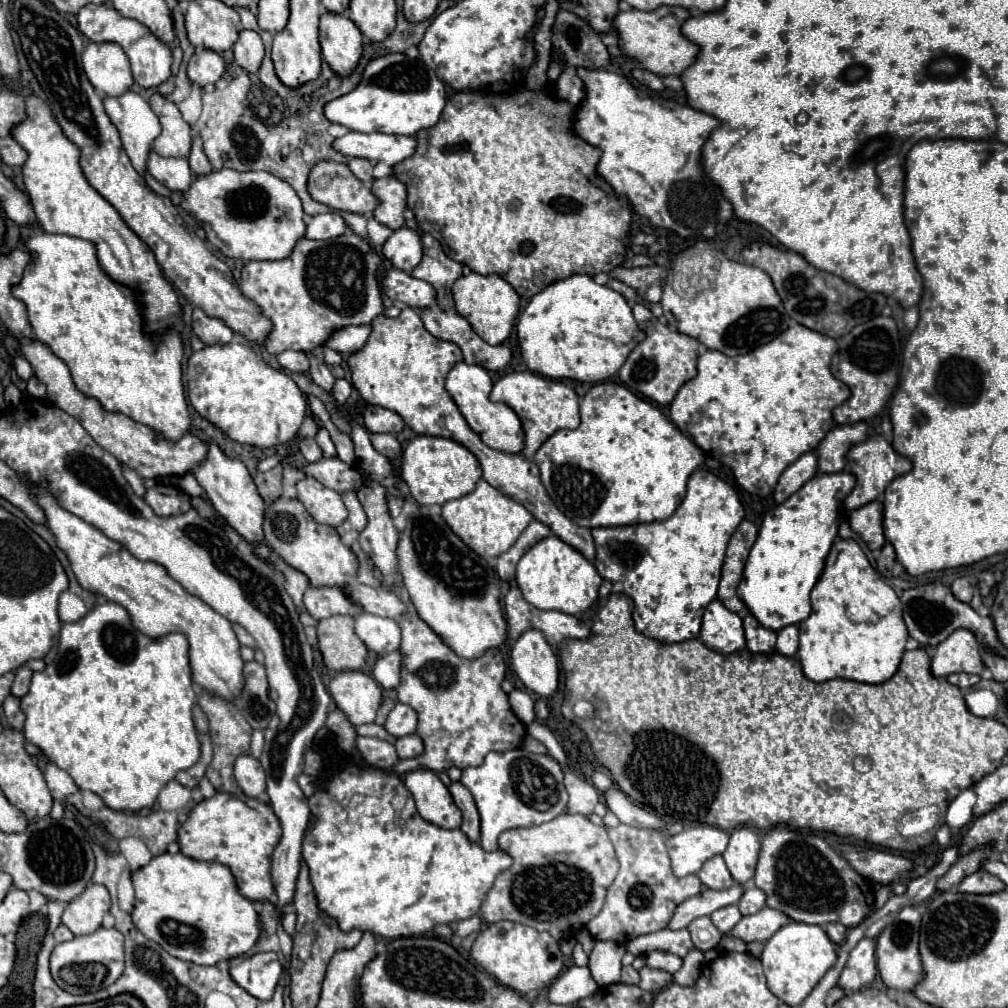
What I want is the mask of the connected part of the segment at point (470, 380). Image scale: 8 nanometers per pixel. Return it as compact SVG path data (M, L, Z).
M463 361L457 363L449 371L449 375L445 379L447 393L457 403L457 407L463 413L465 421L481 437L481 441L485 445L489 445L491 449L497 449L497 451L519 453L523 449L523 429L521 429L521 421L515 415L515 411L511 407L507 407L505 403L493 403L493 401L489 401L491 385L493 385L491 383L491 377L489 377L489 373L481 365L467 365Z

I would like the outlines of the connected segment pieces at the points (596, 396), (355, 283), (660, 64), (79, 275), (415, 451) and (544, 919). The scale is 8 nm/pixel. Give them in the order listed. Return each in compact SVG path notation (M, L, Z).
M617 383L595 385L581 401L581 423L577 429L561 429L553 433L535 453L541 481L553 503L581 527L623 527L637 523L653 523L675 513L685 497L689 475L705 461L697 445L681 433L655 405L637 397Z
M355 233L327 241L299 239L287 259L249 261L241 271L239 287L273 321L273 331L265 341L271 355L285 349L309 351L323 345L333 331L349 325L369 325L373 317L383 313L379 267L379 255Z
M661 5L653 11L619 11L613 19L613 27L619 35L619 47L625 55L635 57L647 71L655 75L681 75L697 57L699 47L683 37L681 25L689 19L689 11L683 7Z
M37 233L25 241L25 251L29 251L31 261L25 267L21 281L11 287L13 297L25 303L33 335L65 361L77 389L89 397L97 397L105 409L117 409L143 425L161 429L165 437L181 437L181 433L189 429L191 417L181 383L183 341L179 333L169 329L163 335L149 337L143 331L143 315L133 291L103 273L91 241L69 235Z
M419 435L403 451L399 475L409 485L409 491L419 505L443 505L475 489L481 477L481 465L475 455L457 441Z
M563 813L561 817L555 817L543 825L509 829L499 837L499 847L513 857L513 867L503 871L495 879L493 889L487 893L481 905L483 921L493 923L509 919L521 925L529 925L537 931L547 931L555 939L575 937L581 927L585 927L601 911L607 889L619 871L619 861L605 827L591 823L585 815Z

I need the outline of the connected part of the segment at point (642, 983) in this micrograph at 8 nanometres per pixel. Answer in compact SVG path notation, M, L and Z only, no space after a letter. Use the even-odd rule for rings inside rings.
M642 968L639 975L639 987L649 991L649 993L657 993L657 991L661 991L663 987L667 987L671 983L671 975L665 971Z

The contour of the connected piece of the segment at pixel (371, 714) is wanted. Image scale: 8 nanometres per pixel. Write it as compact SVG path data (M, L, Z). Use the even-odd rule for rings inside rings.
M341 671L327 689L337 707L347 715L347 719L351 719L353 725L375 721L383 691L373 677L363 671Z

